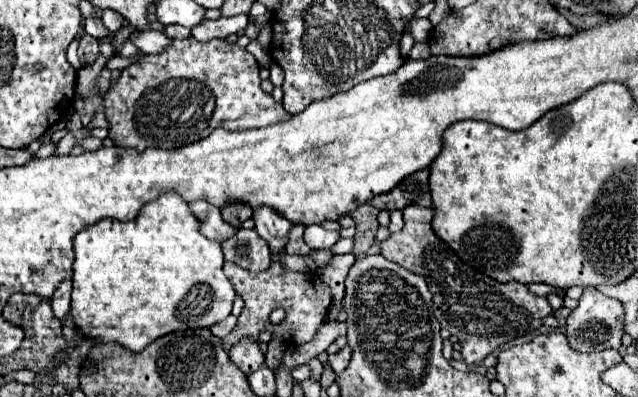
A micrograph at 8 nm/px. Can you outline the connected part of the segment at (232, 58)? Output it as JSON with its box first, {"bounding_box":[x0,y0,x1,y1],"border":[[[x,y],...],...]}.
{"bounding_box":[104,37,288,151],"border":[[[194,37],[172,39],[168,49],[164,49],[162,53],[146,55],[138,63],[124,69],[110,87],[110,91],[106,93],[104,113],[110,123],[108,137],[118,147],[132,147],[138,151],[146,147],[176,149],[208,137],[214,127],[254,129],[278,123],[286,119],[288,113],[270,95],[262,91],[258,71],[260,67],[254,55],[250,55],[244,47],[236,43],[228,43],[224,39],[212,39],[208,43],[200,43]]]}

